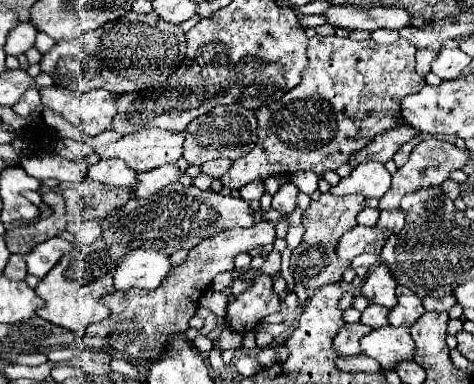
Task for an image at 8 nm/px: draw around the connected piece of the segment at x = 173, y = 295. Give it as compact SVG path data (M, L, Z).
M273 221L255 223L249 229L227 229L201 241L193 247L183 263L179 263L173 273L165 279L165 285L159 289L129 289L129 291L115 291L101 299L101 303L111 311L109 319L93 323L91 329L123 329L123 331L87 331L89 337L103 337L109 341L109 347L129 355L131 359L157 359L159 353L167 347L167 341L179 333L189 329L189 319L193 317L199 297L209 289L215 275L233 269L233 259L239 253L247 253L253 247L263 247L275 241L275 225Z

